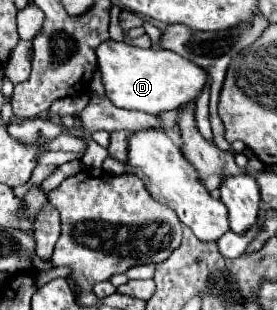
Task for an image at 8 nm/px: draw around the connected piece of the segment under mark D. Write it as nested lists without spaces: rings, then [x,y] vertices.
[[[111,38],[97,48],[97,66],[107,98],[117,108],[147,114],[177,110],[179,106],[195,100],[207,82],[207,74],[179,54],[173,54],[165,48],[139,48],[123,40],[115,42]]]

